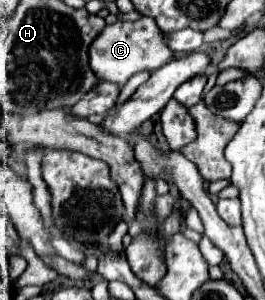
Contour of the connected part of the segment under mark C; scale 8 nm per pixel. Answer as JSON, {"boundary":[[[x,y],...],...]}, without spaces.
{"boundary":[[[143,16],[143,18],[135,20],[135,22],[117,20],[115,24],[105,26],[105,30],[97,36],[93,46],[89,48],[89,56],[91,56],[93,72],[101,80],[125,86],[133,74],[145,72],[145,70],[153,72],[153,70],[165,66],[173,58],[173,52],[165,44],[163,32],[153,22],[153,18]]]}

